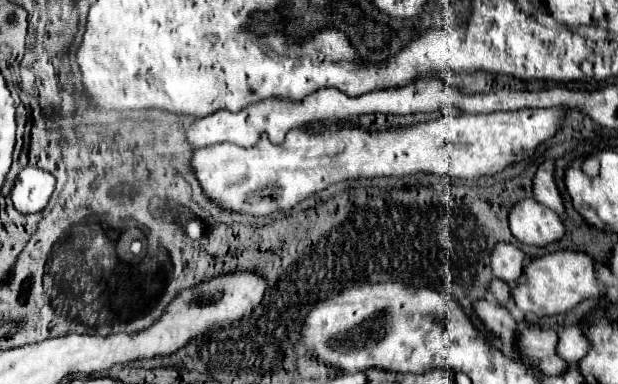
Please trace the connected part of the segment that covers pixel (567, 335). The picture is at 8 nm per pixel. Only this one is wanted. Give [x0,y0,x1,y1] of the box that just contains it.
[559,326,591,364]

